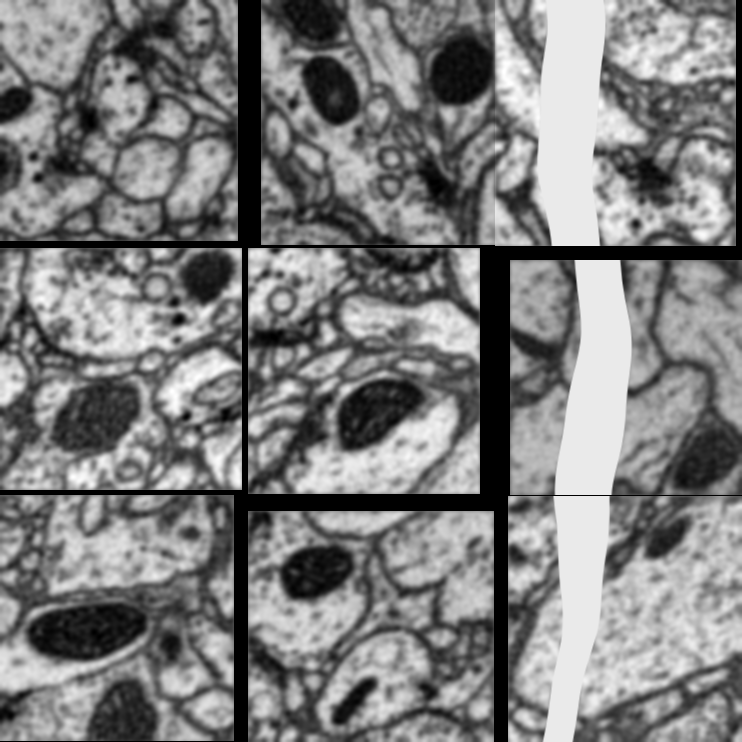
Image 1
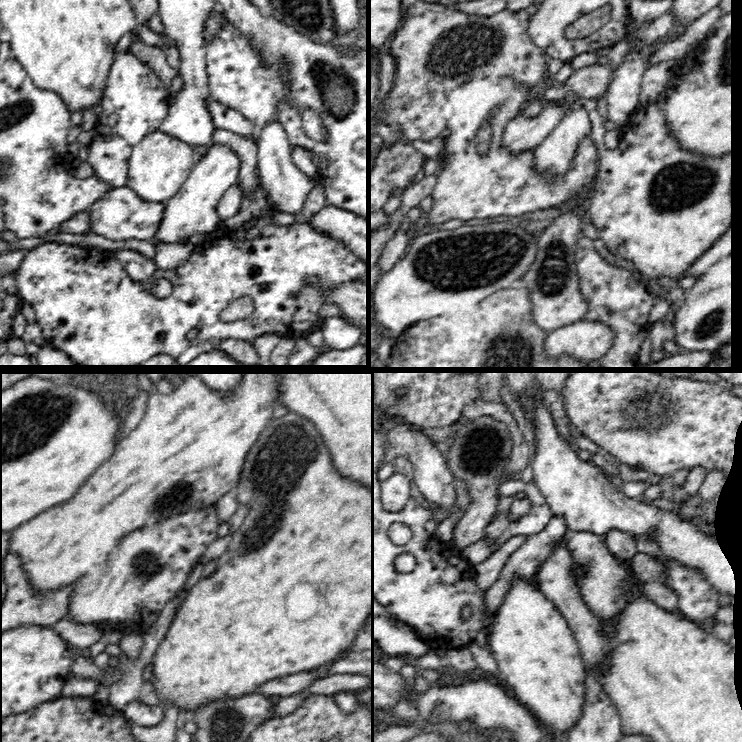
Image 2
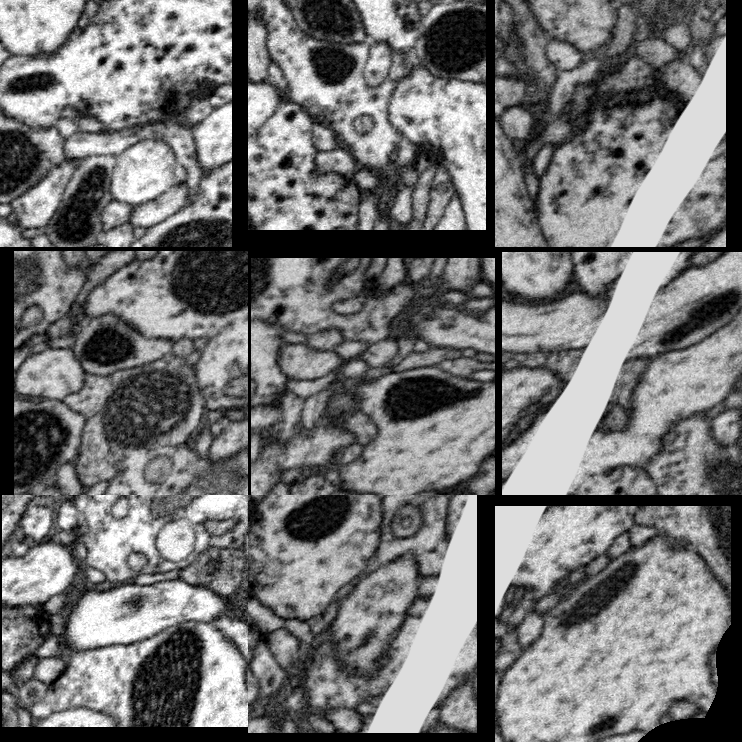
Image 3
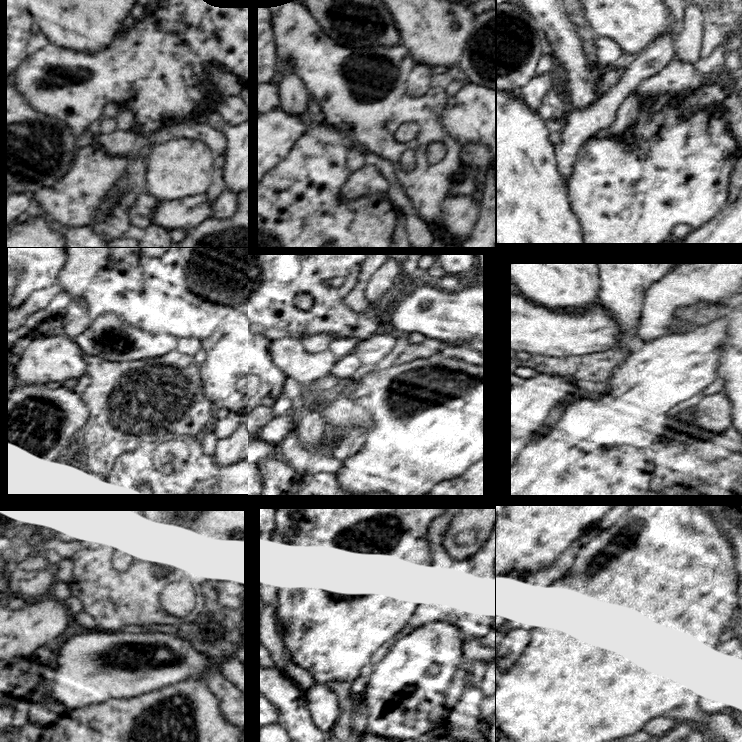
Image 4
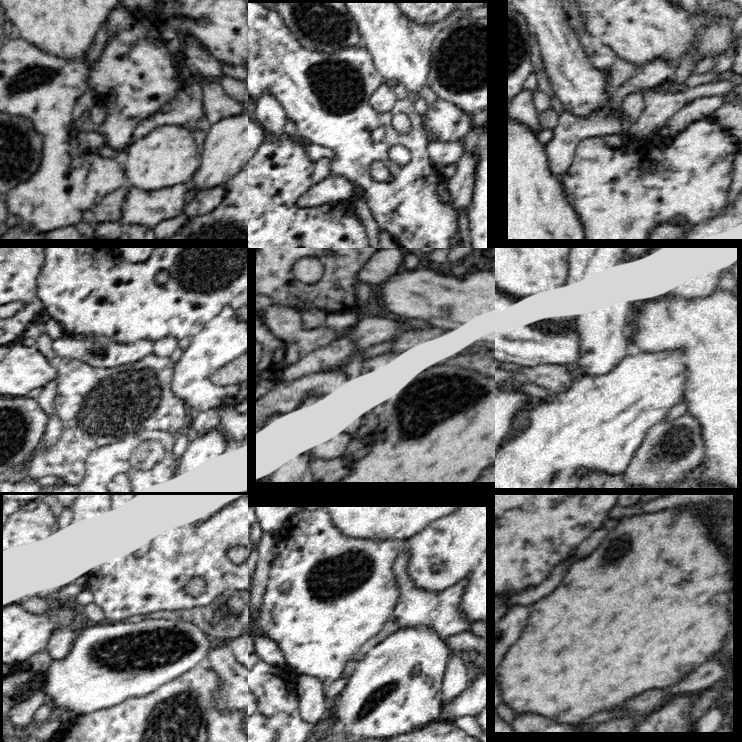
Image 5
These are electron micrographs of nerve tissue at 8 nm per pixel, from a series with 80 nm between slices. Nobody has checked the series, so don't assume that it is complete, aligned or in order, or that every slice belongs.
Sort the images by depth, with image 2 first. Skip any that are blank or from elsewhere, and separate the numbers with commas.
2, 1, 5, 4, 3

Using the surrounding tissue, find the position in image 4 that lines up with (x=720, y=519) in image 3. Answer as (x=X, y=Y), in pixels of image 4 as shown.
(x=739, y=484)

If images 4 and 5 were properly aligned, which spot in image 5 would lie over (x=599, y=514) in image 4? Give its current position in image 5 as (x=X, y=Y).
(x=585, y=534)

